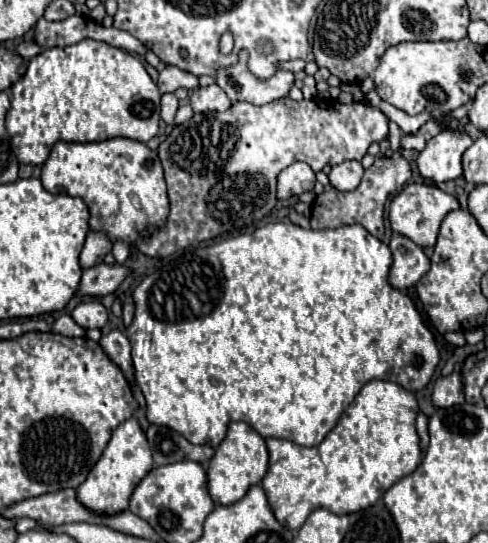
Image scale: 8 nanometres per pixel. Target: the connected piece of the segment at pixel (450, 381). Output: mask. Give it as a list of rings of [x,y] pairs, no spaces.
[[[451,372],[449,376],[439,376],[433,384],[433,404],[439,408],[449,408],[465,402],[461,374]]]

